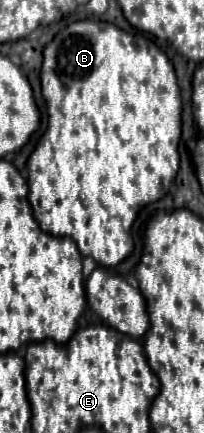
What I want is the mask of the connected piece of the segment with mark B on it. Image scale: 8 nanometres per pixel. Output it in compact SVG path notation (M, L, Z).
M81 19L81 21L69 23L63 29L63 33L59 31L51 39L51 43L45 45L43 65L41 65L41 93L43 93L43 99L47 105L47 129L27 159L27 173L29 173L27 199L31 203L35 221L39 223L39 227L43 231L47 231L55 237L71 237L77 243L81 255L93 257L103 267L115 267L133 251L131 225L137 219L137 211L143 205L149 205L149 203L155 203L157 199L161 199L169 191L169 185L173 183L177 169L179 169L177 145L179 145L179 137L181 137L181 95L179 95L173 65L167 59L167 55L153 41L145 39L143 35L131 35L131 33L125 35L123 29L119 29L107 21Z

